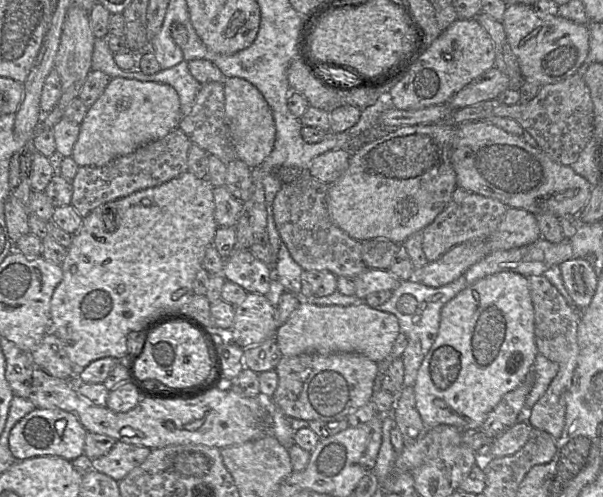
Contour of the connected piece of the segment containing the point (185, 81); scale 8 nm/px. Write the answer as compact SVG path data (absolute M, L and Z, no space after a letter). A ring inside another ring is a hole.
M183 60L171 68L160 70L152 75L144 74L139 68L125 71L134 72L130 73L130 78L127 79L165 83L172 86L179 96L182 116L186 116L191 112L197 94L202 86L202 84L190 73L186 60Z

